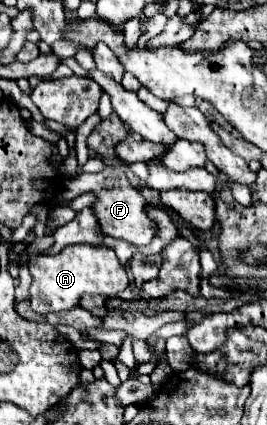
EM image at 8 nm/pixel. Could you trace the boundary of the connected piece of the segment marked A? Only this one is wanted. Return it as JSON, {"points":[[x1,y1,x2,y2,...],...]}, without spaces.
{"points":[[70,245,56,255,40,255,38,259,30,259,28,269,34,279,30,285,30,305,42,315,44,307,58,307,58,311,78,307,84,293,114,297,130,283,116,253,104,245]]}

